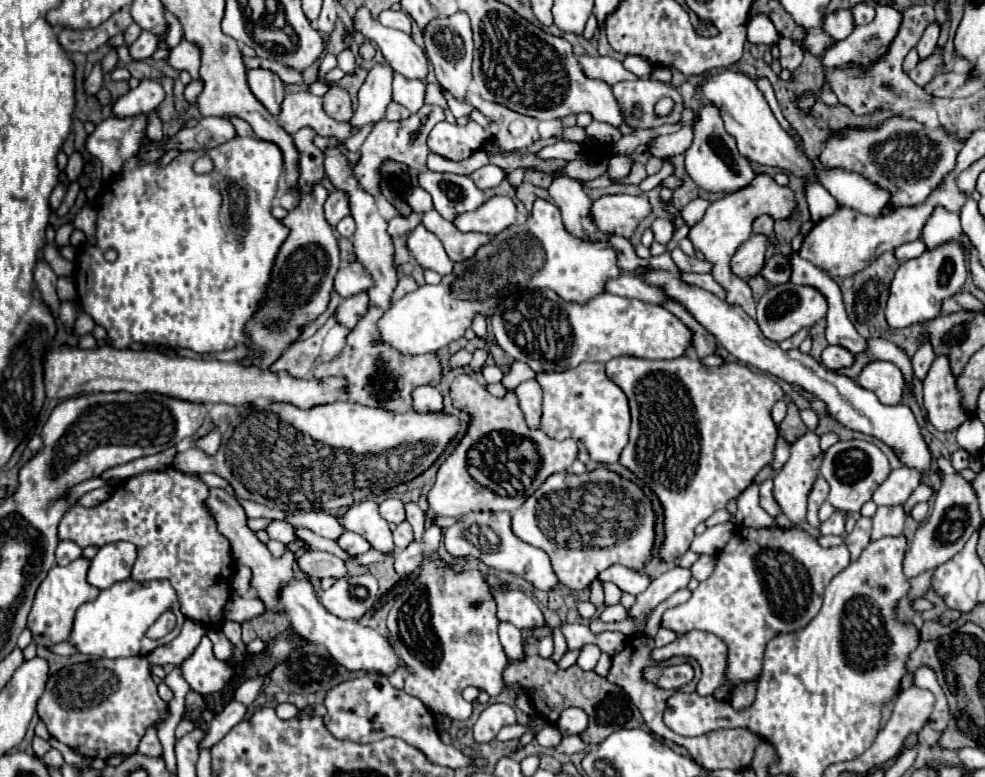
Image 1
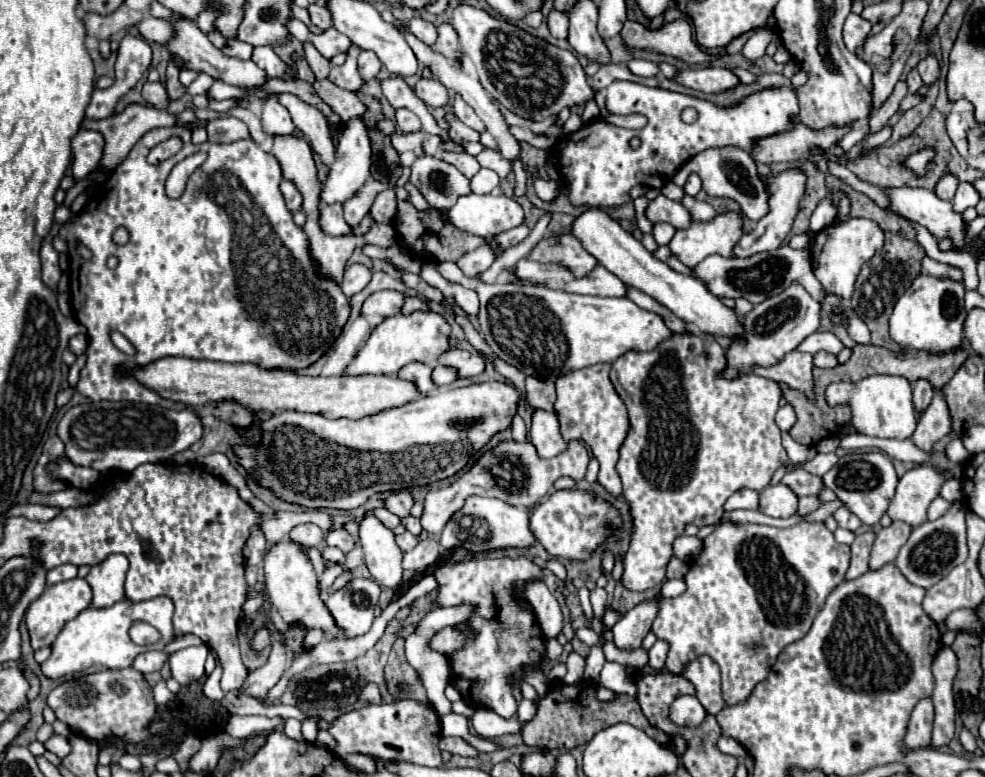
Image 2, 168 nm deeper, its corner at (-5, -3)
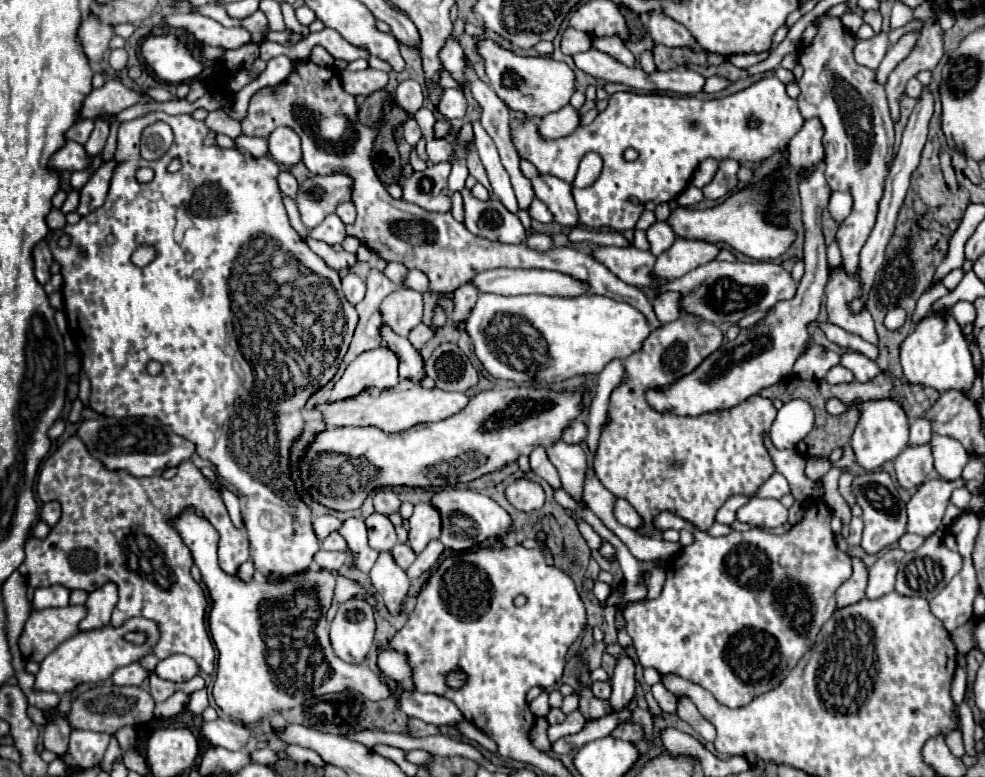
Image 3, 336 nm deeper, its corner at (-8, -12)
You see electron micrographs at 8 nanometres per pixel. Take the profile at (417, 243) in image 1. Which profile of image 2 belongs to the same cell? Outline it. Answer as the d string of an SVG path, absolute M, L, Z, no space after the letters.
M426 261L430 267L440 271L448 281L460 283L468 289L474 289L480 297L480 333L486 343L494 349L498 357L506 363L518 367L524 375L538 379L558 377L576 369L584 369L596 363L614 363L626 351L654 351L662 341L672 337L672 331L666 327L664 319L652 311L640 309L628 297L592 297L592 295L574 295L566 291L556 291L540 285L516 285L516 283L492 283L486 285L478 279L468 279L456 263L450 261Z

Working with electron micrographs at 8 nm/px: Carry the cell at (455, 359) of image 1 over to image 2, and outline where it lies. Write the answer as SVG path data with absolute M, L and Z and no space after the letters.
M438 365L432 373L432 379L436 385L450 385L454 383L458 377L458 371L456 367L450 367L450 365Z

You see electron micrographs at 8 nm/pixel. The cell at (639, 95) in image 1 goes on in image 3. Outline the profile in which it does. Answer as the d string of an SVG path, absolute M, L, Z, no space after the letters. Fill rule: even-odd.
M765 76L759 82L751 84L749 88L735 92L725 98L717 100L699 100L699 98L681 98L681 96L665 96L665 94L633 94L633 92L617 92L609 98L609 106L587 126L579 124L569 136L555 138L555 140L545 140L539 134L539 128L533 118L525 120L511 120L511 140L517 148L517 154L521 160L529 160L539 174L551 174L557 176L565 182L573 182L577 174L577 166L581 158L587 152L597 152L603 158L603 172L595 180L593 186L589 188L575 188L571 186L571 194L575 198L577 210L579 210L579 220L583 226L589 228L611 228L617 232L625 232L633 228L645 210L645 202L671 202L675 200L689 184L693 178L693 172L697 166L707 160L723 160L723 158L733 158L737 162L761 162L769 158L771 154L779 152L783 144L789 144L791 136L799 132L803 126L803 116L795 104L793 98L787 96L785 84L779 82L775 76ZM755 118L761 122L759 128L747 128L747 120ZM635 148L639 152L639 158L635 162L623 160L623 150ZM635 196L639 202L633 204L629 198Z

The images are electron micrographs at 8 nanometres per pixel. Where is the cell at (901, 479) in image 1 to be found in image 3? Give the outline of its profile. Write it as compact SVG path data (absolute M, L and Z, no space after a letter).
M937 478L937 480L927 480L927 484L919 486L915 496L907 504L907 514L909 514L907 532L919 536L931 536L939 528L951 492L961 486L965 486L961 478L953 482Z

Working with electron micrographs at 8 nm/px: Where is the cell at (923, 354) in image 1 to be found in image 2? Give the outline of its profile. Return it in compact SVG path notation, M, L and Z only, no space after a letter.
M918 379L918 381L912 383L912 391L914 391L914 405L922 413L928 407L928 403L932 401L934 389L926 379Z

